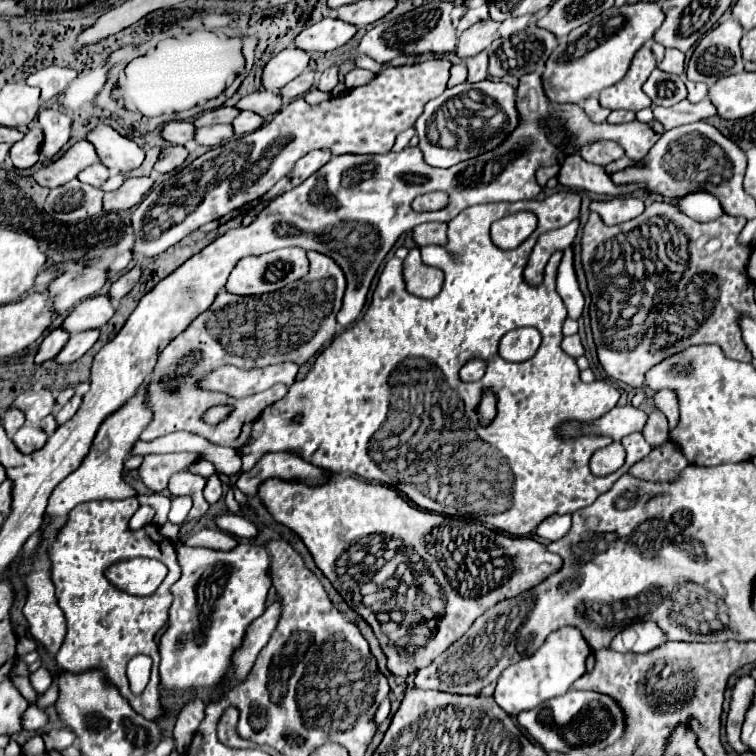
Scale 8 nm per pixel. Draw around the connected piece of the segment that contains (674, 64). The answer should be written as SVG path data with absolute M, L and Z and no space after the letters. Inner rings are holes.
M667 48L665 58L657 64L657 68L663 72L669 72L669 74L683 74L685 72L685 54L675 48Z

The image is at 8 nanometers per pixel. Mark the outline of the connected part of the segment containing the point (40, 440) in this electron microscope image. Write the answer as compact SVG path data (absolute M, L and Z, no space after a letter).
M25 424L23 428L19 428L19 430L15 432L13 442L15 442L15 446L19 448L19 452L31 454L33 450L41 448L41 446L47 442L47 434L45 434L41 428L37 428L37 426Z

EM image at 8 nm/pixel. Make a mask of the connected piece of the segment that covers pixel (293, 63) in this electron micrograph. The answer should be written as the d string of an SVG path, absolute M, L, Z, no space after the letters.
M285 48L273 56L263 70L263 86L269 92L277 92L287 82L297 78L309 64L309 54L301 48Z

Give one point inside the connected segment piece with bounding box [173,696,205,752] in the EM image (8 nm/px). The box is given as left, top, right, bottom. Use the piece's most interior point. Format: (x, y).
(190, 716)

